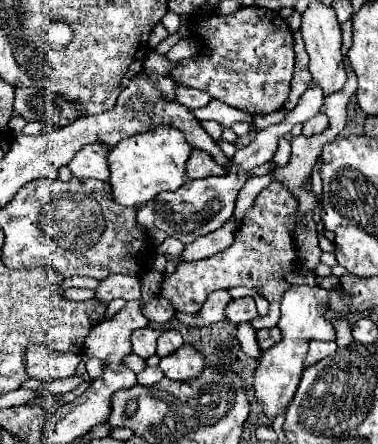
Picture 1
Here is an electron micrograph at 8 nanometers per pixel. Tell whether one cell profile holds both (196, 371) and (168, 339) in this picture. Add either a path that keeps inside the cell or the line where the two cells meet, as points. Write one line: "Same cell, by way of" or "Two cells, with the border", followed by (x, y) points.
Two cells, with the border (161, 358), (168, 357), (168, 355), (172, 355), (172, 353), (178, 351), (178, 349), (180, 349), (182, 345), (185, 345), (185, 343)

